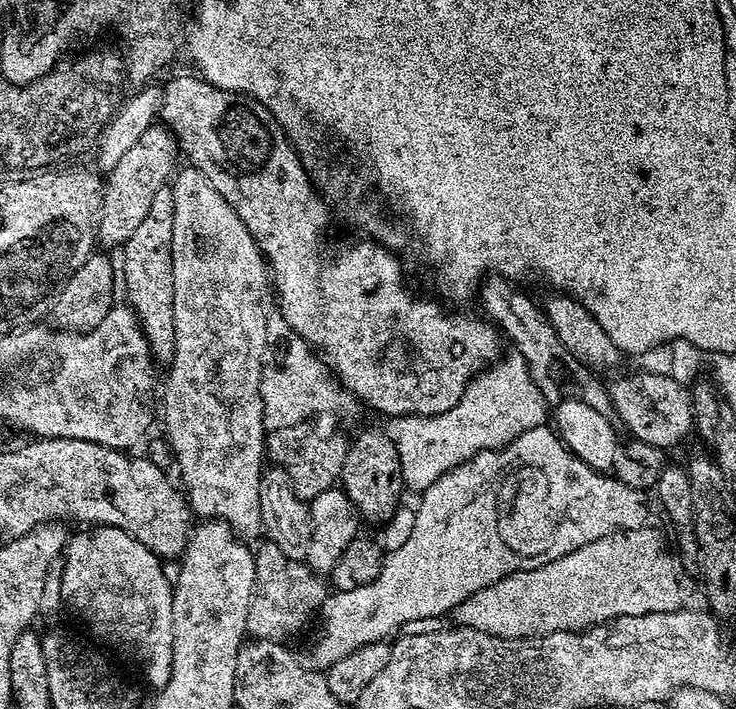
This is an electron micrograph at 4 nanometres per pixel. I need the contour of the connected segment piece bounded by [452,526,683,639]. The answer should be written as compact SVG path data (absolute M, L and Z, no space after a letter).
M652 526L633 531L612 532L604 535L554 562L544 563L534 570L516 571L506 578L483 587L477 594L462 602L452 611L457 627L474 628L498 637L534 637L554 632L584 631L595 624L605 624L622 617L641 616L650 613L666 613L683 605L682 590L676 572L676 564L662 535Z

